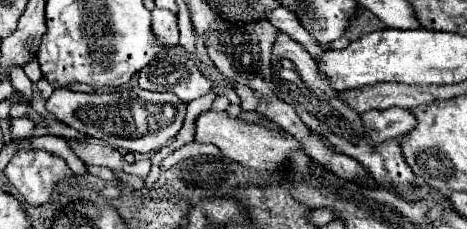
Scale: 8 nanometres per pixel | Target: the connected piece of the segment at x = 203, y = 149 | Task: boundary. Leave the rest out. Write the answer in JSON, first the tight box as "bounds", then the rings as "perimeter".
{"bounds":[160,141,222,170],"perimeter":[[[196,141],[186,144],[168,155],[160,164],[161,170],[167,170],[170,166],[176,165],[181,160],[190,157],[206,155],[213,157],[222,157],[220,150],[212,144],[202,144]]]}

